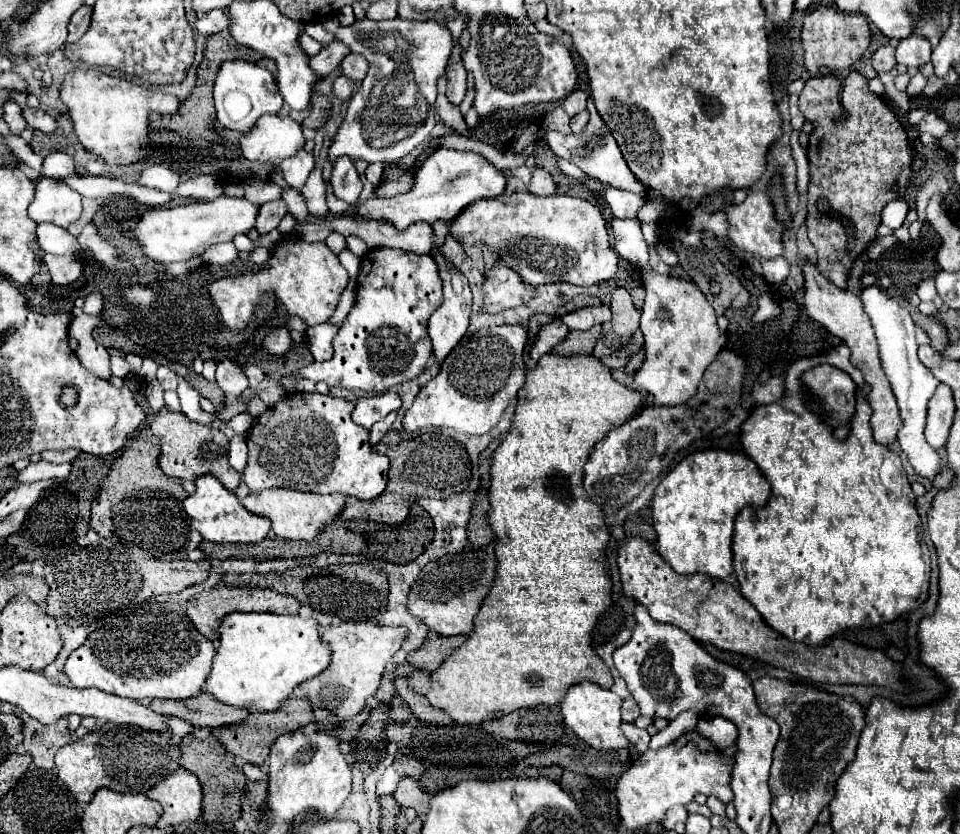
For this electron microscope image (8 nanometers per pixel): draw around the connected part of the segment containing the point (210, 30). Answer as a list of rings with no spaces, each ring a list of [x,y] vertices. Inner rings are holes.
[[[213,10],[205,16],[199,16],[195,22],[195,30],[201,34],[215,34],[229,28],[229,14],[227,10]]]

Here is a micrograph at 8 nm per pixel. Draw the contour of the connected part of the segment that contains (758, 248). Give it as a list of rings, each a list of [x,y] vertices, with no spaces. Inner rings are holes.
[[[749,192],[743,204],[727,208],[727,216],[729,216],[729,236],[737,248],[753,252],[761,258],[777,258],[783,254],[783,240],[781,240],[783,226],[775,218],[773,200],[769,198],[769,194]]]

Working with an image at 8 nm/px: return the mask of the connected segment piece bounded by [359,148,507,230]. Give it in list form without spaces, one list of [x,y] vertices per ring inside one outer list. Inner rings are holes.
[[[439,148],[415,174],[415,184],[409,192],[393,198],[377,198],[361,204],[359,214],[363,218],[391,224],[397,230],[405,230],[413,222],[435,224],[437,220],[453,222],[467,206],[483,198],[497,198],[505,192],[507,178],[485,156],[477,152],[459,152],[453,148]]]

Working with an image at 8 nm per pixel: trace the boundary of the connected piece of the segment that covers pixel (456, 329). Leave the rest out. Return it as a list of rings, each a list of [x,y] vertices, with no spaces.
[[[433,254],[437,266],[439,266],[439,274],[443,280],[443,294],[445,294],[445,302],[433,312],[431,320],[429,320],[429,338],[433,344],[433,356],[437,360],[437,364],[441,366],[441,362],[445,360],[445,356],[457,346],[457,342],[465,336],[467,326],[469,326],[469,312],[471,312],[471,290],[469,284],[465,280],[463,274],[459,274],[459,270],[455,266],[451,266],[443,254]]]

